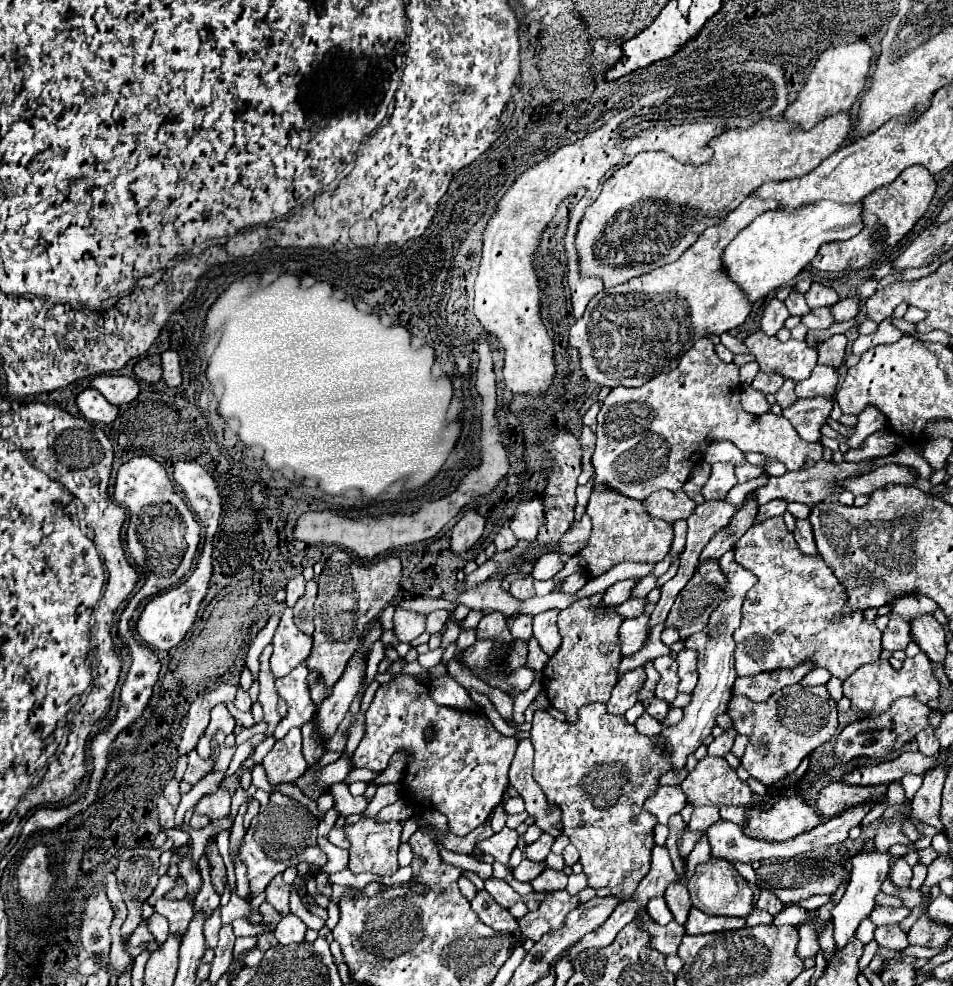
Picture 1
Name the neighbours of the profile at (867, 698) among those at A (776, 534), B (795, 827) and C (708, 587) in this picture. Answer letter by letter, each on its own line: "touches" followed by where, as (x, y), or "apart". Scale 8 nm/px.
A: touches (861, 667)
B: apart
C: apart

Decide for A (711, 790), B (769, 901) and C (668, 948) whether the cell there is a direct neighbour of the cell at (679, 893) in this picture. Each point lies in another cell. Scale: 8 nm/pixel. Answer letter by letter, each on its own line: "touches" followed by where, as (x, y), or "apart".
A: apart
B: apart
C: touches (678, 923)

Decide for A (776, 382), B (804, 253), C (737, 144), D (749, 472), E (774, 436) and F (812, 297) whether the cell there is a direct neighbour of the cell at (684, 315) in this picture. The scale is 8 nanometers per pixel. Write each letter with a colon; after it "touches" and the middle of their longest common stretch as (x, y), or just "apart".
A: apart
B: touches (726, 248)
C: touches (683, 253)
D: apart
E: touches (664, 372)
F: apart

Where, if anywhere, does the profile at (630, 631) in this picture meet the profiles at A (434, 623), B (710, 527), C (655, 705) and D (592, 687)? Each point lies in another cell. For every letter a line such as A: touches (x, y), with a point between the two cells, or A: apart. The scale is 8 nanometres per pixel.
A: apart
B: touches (649, 622)
C: apart
D: touches (619, 638)

